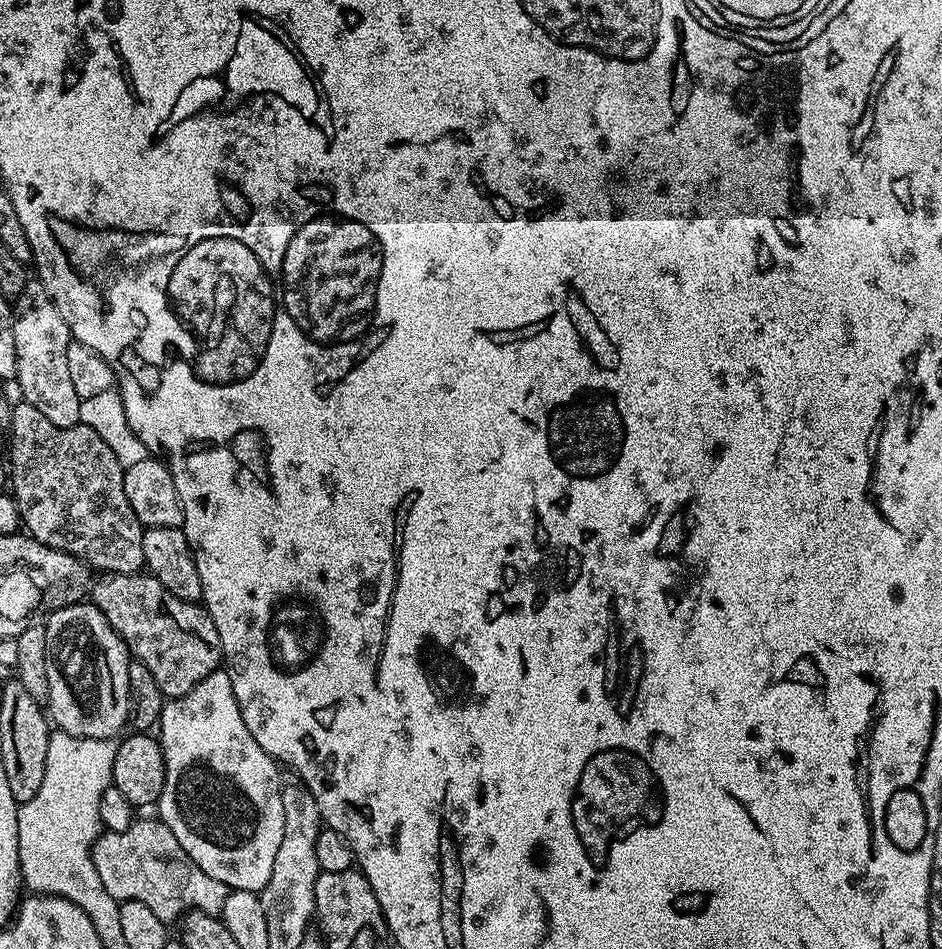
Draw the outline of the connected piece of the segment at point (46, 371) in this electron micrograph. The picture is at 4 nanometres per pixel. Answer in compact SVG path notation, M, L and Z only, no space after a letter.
M29 279L20 296L15 297L12 314L14 350L18 354L15 383L20 384L23 403L34 406L49 422L59 428L80 423L80 399L70 379L70 365L66 363L66 350L74 343L66 318L58 314L58 306L39 279Z

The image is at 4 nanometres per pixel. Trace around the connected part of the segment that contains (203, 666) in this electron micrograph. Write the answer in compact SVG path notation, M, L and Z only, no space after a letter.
M104 574L99 578L101 580L97 584L95 581L90 588L91 603L95 604L98 610L102 610L112 629L124 639L129 653L140 660L142 666L150 670L150 674L154 674L154 682L158 682L165 697L175 698L194 690L194 686L198 686L202 678L206 678L221 667L222 653L218 630L207 608L170 594L170 590L166 590L166 586L162 586L162 582L158 582L158 578L154 578L151 574L130 576Z

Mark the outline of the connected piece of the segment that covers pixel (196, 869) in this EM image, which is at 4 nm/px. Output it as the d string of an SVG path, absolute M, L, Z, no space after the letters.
M136 818L126 830L105 831L97 836L96 844L92 848L92 861L94 870L98 870L98 878L102 878L102 886L106 886L106 894L110 894L118 901L143 902L165 922L173 922L172 920L176 919L179 921L189 912L219 914L230 891L222 882L218 882L218 878L210 878L210 874L206 874L202 866L198 866L188 857L186 850L178 846L178 838L170 834L170 826L166 826L159 818L153 820Z

